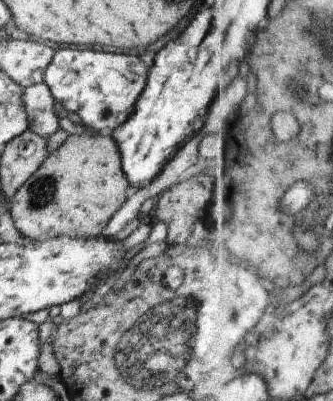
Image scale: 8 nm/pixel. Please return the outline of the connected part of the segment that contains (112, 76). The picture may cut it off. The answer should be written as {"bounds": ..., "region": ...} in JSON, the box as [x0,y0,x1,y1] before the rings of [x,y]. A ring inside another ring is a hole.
{"bounds":[43,47,149,133],"region":[[[60,47],[52,56],[43,83],[48,86],[55,101],[60,103],[69,113],[76,113],[82,120],[82,124],[88,129],[111,133],[120,125],[124,125],[128,119],[132,107],[142,93],[148,72],[149,67],[142,63],[140,57],[136,57],[136,55],[114,55],[114,53],[98,53],[89,49]]]}

